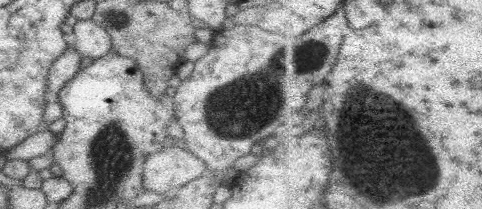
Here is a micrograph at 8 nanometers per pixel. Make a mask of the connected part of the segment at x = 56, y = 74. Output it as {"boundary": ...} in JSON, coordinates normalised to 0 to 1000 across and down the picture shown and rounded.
{"boundary":[[[145,158],[135,167],[135,191],[143,225],[135,234],[135,254],[127,263],[104,321],[100,359],[98,445],[93,469],[98,483],[118,469],[118,450],[127,435],[127,416],[147,388],[160,344],[168,330],[168,273],[164,244],[156,244],[156,177]]]}

